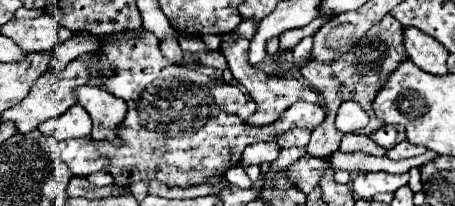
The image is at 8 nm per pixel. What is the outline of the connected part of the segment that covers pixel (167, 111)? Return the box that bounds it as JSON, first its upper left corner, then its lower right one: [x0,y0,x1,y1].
[93,28,325,190]

